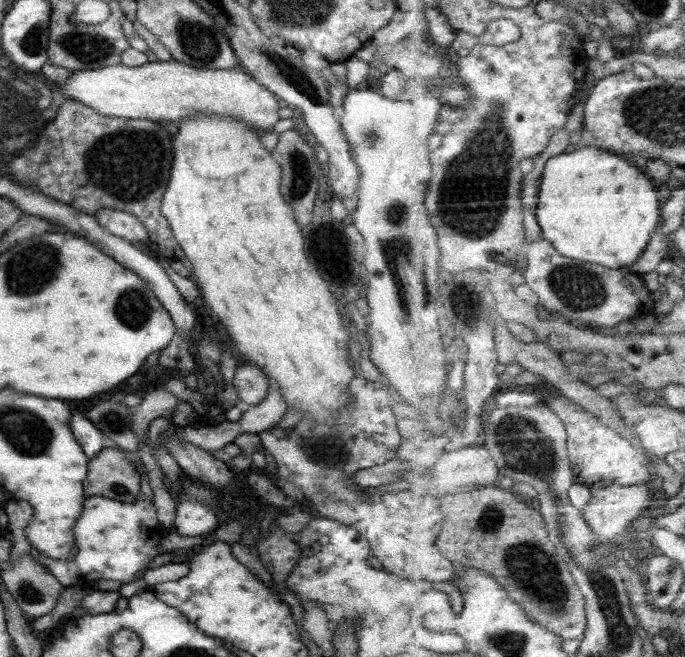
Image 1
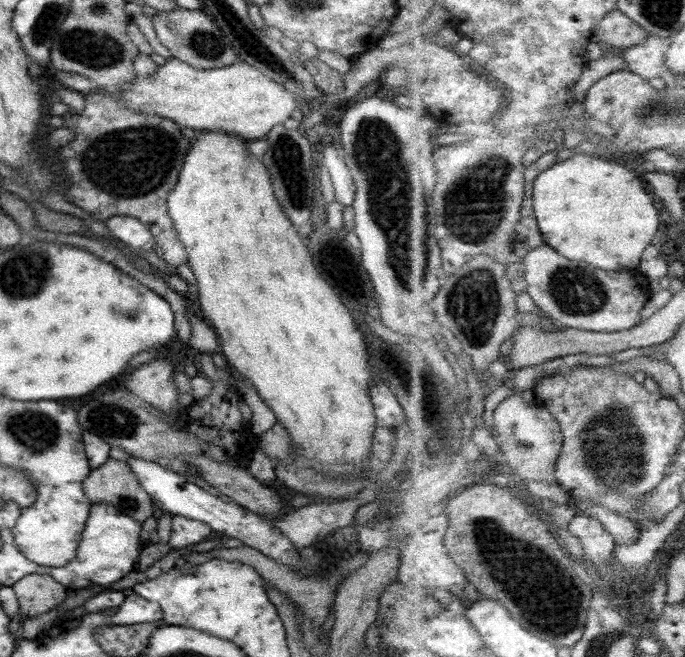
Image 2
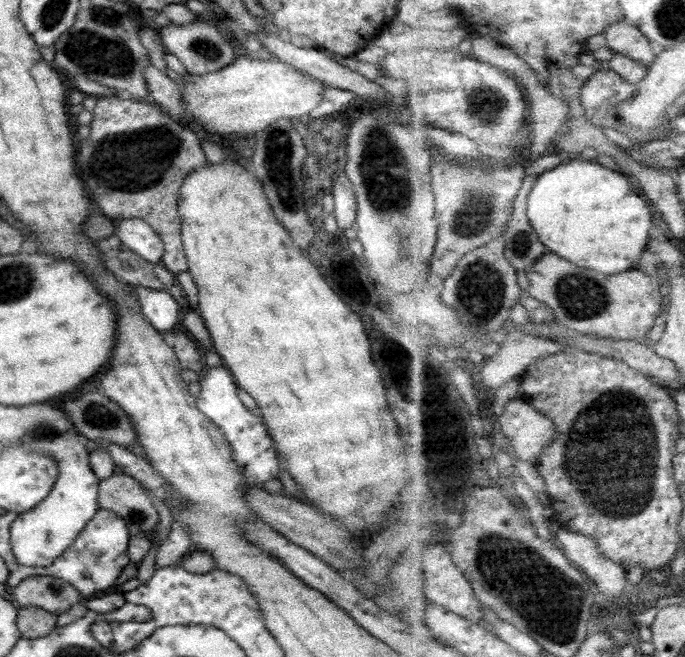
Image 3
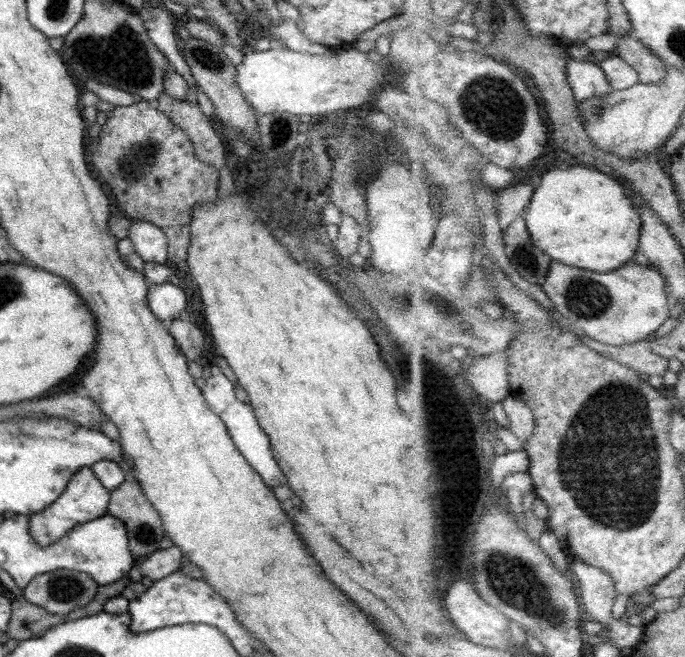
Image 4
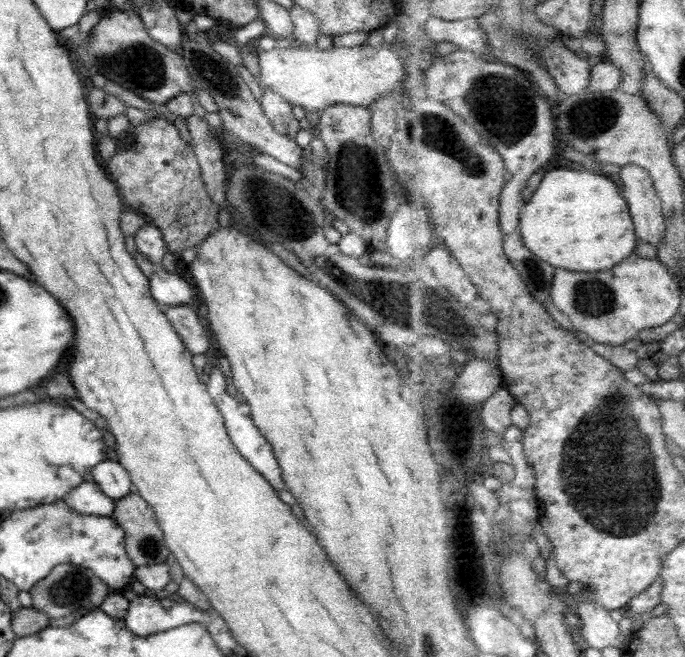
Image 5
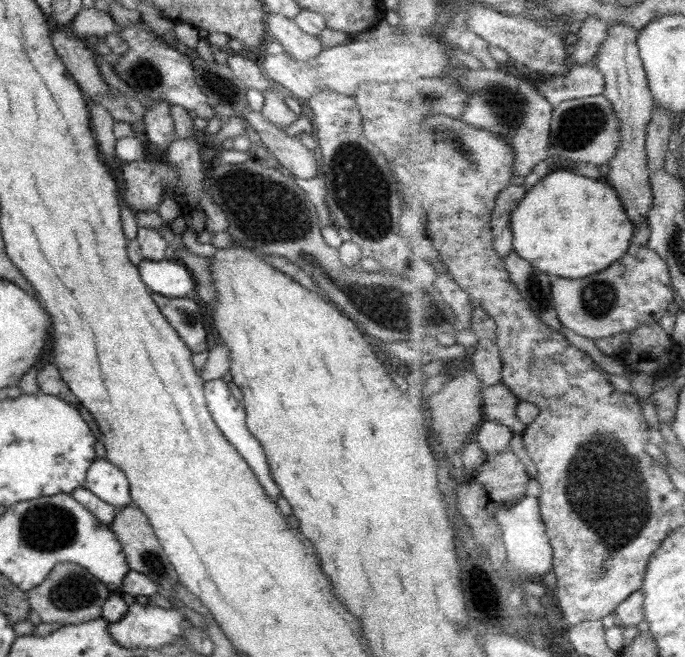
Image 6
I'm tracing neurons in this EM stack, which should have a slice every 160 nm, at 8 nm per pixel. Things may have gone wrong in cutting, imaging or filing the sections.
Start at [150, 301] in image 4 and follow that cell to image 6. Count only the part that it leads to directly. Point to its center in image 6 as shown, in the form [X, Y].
[169, 279]

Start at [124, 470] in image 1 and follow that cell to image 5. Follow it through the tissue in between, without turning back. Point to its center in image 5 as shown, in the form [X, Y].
[144, 544]

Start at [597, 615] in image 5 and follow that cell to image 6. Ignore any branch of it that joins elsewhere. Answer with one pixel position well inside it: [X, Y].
[589, 639]

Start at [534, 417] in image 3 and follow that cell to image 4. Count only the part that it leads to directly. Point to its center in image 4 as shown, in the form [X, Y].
[523, 423]

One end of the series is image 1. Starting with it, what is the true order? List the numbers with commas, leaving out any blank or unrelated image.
1, 2, 3, 4, 5, 6

